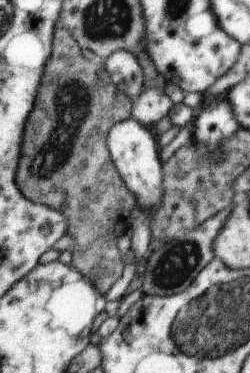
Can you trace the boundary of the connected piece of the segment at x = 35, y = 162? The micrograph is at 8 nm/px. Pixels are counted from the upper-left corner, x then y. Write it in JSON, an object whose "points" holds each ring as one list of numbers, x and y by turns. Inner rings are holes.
{"points":[[58,24,54,30,52,52,44,68,36,104,28,116,28,122,24,124,16,186,28,200,59,209,67,217,67,233,75,240,72,250,74,258,70,265,76,272,88,277,94,288,104,294,122,276,124,260,116,243,130,227,130,214,137,205,134,194,130,194,120,180,107,143,112,126,132,118,132,100,111,81,102,60,86,59,80,49,72,34]]}

